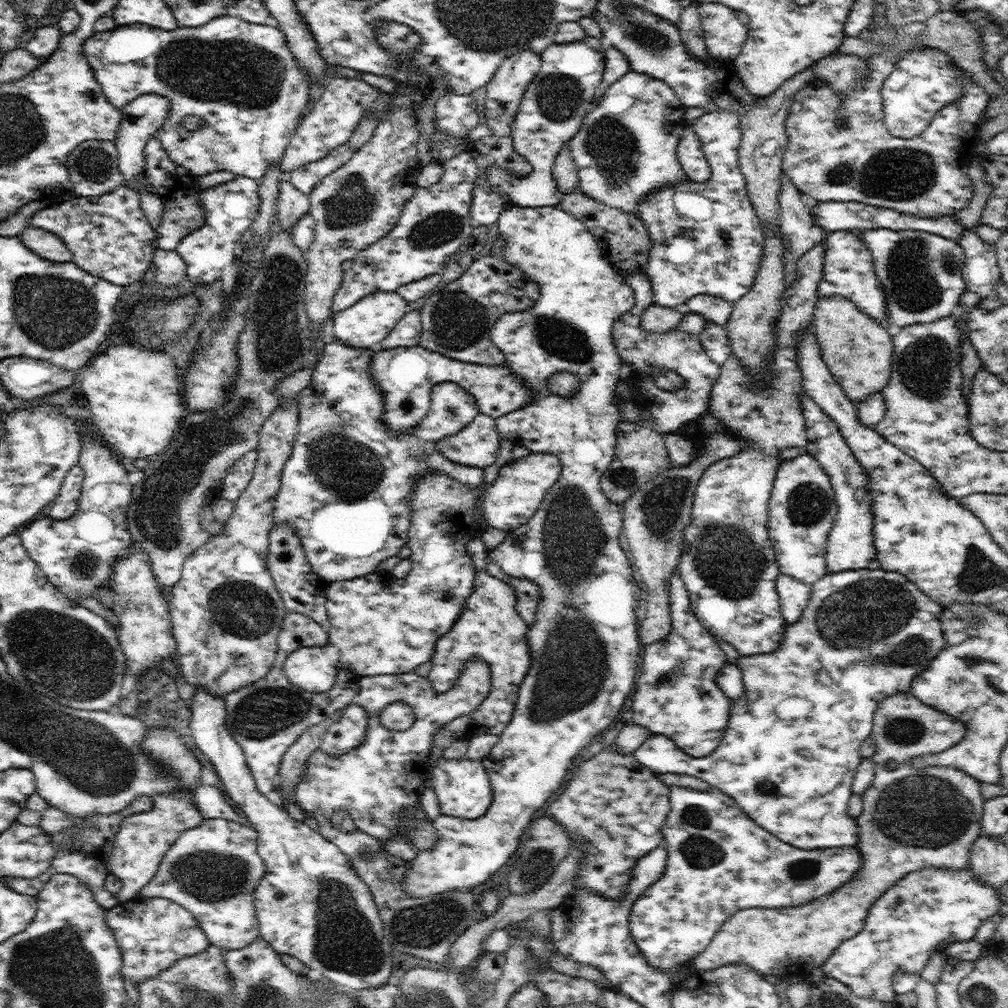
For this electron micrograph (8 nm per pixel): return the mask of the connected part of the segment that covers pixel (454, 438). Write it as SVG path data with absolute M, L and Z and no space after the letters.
M478 413L462 431L442 437L436 448L452 462L484 469L496 460L500 450L496 419Z

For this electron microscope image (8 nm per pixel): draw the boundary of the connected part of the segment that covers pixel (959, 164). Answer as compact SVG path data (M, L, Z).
M880 3L877 6L877 11L874 10L874 15L872 16L872 22L870 22L870 26L863 31L862 36L864 39L872 40L872 37L880 37L884 43L894 43L894 37L910 37L910 39L914 39L912 42L912 46L908 46L908 48L902 48L900 52L882 52L882 54L872 54L868 59L868 63L870 63L870 70L868 70L868 76L866 76L866 80L864 80L864 84L860 84L856 86L852 93L848 97L836 97L830 86L826 86L820 78L812 79L812 82L809 83L809 88L803 88L802 90L798 90L798 93L792 99L792 103L785 121L785 127L787 130L787 138L788 144L787 149L784 151L783 162L781 165L784 176L788 176L794 182L794 186L803 193L811 201L842 201L842 202L862 202L872 206L882 207L894 209L900 213L908 213L915 214L922 218L934 218L940 217L942 215L954 215L955 212L960 209L968 206L968 202L972 198L972 192L974 187L972 185L972 181L968 176L968 168L973 159L977 156L976 151L980 146L979 142L979 128L980 128L980 118L985 113L985 109L990 104L990 98L988 94L985 94L986 90L982 88L982 86L978 86L976 82L974 82L974 78L972 78L972 74L968 74L968 72L964 72L964 70L960 70L958 68L958 75L960 75L960 79L962 79L962 83L964 83L964 92L965 96L961 99L961 102L953 103L951 106L946 106L943 110L940 110L936 116L934 116L933 120L928 124L928 127L920 134L912 139L898 139L897 137L891 136L887 127L884 123L884 112L883 112L883 99L881 96L881 90L884 84L884 81L894 67L896 67L896 63L902 59L902 57L906 57L912 49L924 49L926 46L922 46L922 42L918 42L918 35L926 29L926 22L922 23L914 23L909 24L908 26L900 26L900 28L894 28L894 26L890 26L890 24L886 24L886 16L884 16L884 11L886 11L887 5L884 3Z

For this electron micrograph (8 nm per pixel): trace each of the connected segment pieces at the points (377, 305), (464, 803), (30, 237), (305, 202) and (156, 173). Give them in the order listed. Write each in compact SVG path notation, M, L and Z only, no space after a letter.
M376 291L367 294L354 306L346 310L340 310L332 317L329 327L329 336L332 339L342 342L351 347L371 347L377 348L396 326L396 323L406 314L409 303L402 298L401 294L394 292Z
M440 758L436 764L432 764L429 774L442 815L477 819L486 814L493 801L493 792L482 760Z
M29 225L19 239L24 246L32 249L42 258L65 264L73 261L70 249L53 232Z
M284 176L280 180L278 188L278 198L276 198L277 212L276 216L280 227L286 233L292 233L296 222L308 214L310 210L310 201L306 194L301 193L287 178Z
M156 137L146 143L143 154L146 160L146 177L152 183L152 189L156 189L154 195L164 201L164 216L157 231L157 248L167 251L175 250L184 236L204 224L204 210L200 206L200 191L203 189L198 186L196 176L172 162Z

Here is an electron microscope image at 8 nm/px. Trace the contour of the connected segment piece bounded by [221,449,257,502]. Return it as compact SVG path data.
M257 449L248 451L228 469L221 486L221 498L234 502L240 498L252 480L257 461Z

